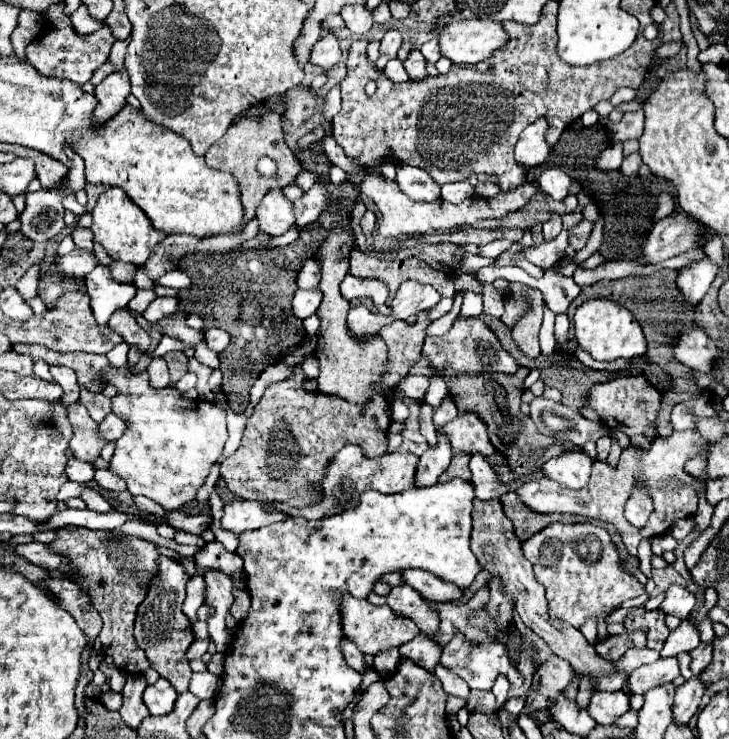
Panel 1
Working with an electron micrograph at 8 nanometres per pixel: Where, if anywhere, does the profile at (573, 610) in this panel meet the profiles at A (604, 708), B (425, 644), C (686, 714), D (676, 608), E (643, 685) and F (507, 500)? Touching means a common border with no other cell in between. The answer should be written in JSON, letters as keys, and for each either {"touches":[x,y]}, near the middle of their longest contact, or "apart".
{"A":"apart","B":"apart","C":"apart","D":"apart","E":"apart","F":{"touches":[553,523]}}

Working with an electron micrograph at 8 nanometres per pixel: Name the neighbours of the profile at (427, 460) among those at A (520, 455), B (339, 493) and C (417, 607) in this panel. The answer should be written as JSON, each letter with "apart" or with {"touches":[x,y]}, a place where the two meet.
{"A":"apart","B":{"touches":[415,471]},"C":"apart"}

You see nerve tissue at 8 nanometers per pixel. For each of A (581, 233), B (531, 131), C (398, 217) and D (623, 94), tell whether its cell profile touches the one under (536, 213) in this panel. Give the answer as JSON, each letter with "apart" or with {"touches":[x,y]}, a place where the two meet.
{"A":"apart","B":"apart","C":{"touches":[519,209]},"D":"apart"}

